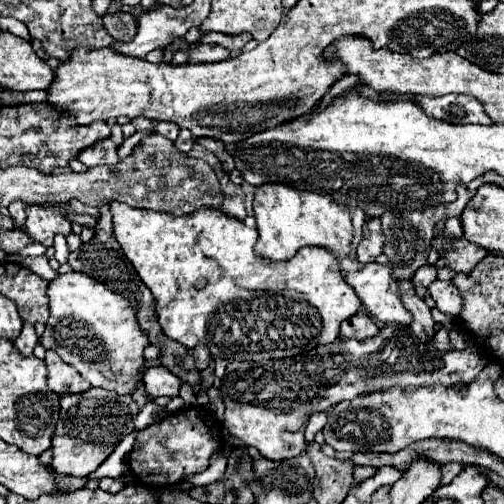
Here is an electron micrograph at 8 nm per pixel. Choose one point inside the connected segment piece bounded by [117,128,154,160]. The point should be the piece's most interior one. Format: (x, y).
(127, 146)

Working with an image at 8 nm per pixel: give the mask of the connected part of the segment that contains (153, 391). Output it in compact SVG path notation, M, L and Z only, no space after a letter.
M149 367L143 375L143 387L145 387L147 399L151 401L161 395L169 395L169 397L179 395L181 381L165 367Z

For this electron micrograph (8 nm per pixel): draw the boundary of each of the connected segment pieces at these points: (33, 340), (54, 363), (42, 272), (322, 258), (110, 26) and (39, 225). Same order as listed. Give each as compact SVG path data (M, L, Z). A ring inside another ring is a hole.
M25 321L25 323L23 323L23 329L21 329L21 335L19 335L13 343L15 343L15 347L21 351L21 355L33 355L33 349L35 349L35 345L39 343L33 325Z
M47 351L45 363L49 369L47 385L51 391L55 391L59 395L69 395L69 393L83 393L83 391L91 389L91 385L87 385L87 381L83 381L83 377L79 377L79 373L75 373L75 369L71 369L71 365L61 361L61 357L57 353Z
M41 255L41 257L27 257L21 263L27 265L27 269L31 269L33 273L37 273L39 277L43 277L47 281L53 281L57 277L57 271L51 269L51 265L49 265L49 261L47 261L45 255Z
M119 201L109 203L109 207L113 213L115 239L157 299L157 317L163 333L187 349L193 349L197 343L205 343L215 359L221 357L227 361L293 357L317 345L335 341L339 337L341 321L353 317L361 307L353 287L341 277L337 259L323 247L301 247L293 259L273 263L254 253L258 240L257 229L251 229L243 221L225 215L221 209L203 207L191 215L175 217L171 213L133 209ZM197 279L207 279L207 287L201 291L195 289Z
M107 13L101 19L103 19L103 27L115 41L127 43L137 33L137 23L129 13Z
M29 205L25 209L27 213L27 221L25 221L25 233L45 245L51 247L53 239L57 233L61 235L69 235L71 233L71 223L63 217L61 209L45 209L45 207L37 207L37 205Z

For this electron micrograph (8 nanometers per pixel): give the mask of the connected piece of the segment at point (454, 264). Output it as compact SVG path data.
M455 239L449 253L443 255L447 267L451 267L457 273L469 273L475 269L475 265L487 255L487 251L479 245L467 243L465 239Z

